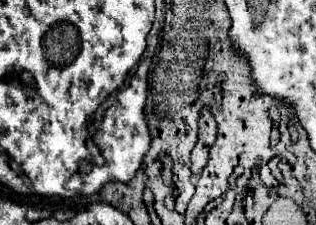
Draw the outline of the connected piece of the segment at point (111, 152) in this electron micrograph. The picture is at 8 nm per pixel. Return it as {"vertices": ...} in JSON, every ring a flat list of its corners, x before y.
{"vertices":[[151,58,142,60,130,85,125,90,117,93,117,102,113,106,109,106,103,114,101,120,101,128,99,132,93,136,95,146,101,150,101,156,105,160,103,168,93,168,91,172,82,174,84,184,80,194,90,195,101,190,101,186,105,186,107,182,123,182,129,184,133,180,133,176,137,174,137,170,143,164,145,154,151,148,151,132,145,120,145,104,147,104,147,84,148,75,151,69]]}

